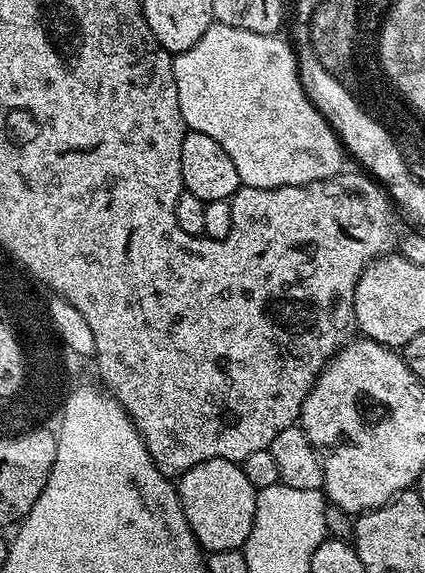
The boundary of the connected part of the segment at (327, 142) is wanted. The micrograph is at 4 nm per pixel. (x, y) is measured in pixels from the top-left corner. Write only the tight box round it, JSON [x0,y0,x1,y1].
[173,22,343,188]

